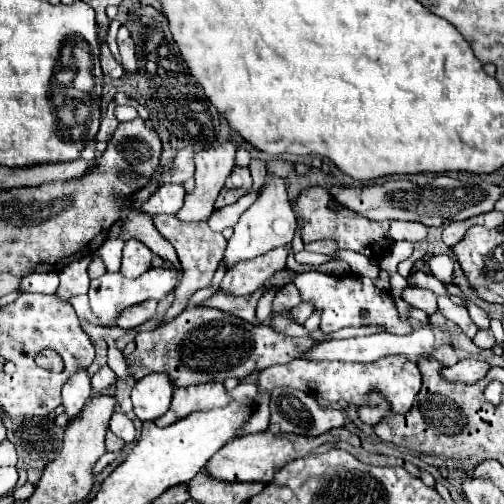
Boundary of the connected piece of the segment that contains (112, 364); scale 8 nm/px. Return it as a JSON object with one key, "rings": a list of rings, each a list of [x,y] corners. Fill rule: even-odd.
{"rings":[[[111,337],[106,338],[108,344],[107,365],[115,372],[117,377],[125,381],[128,377],[127,365],[123,353],[117,348],[116,340]]]}

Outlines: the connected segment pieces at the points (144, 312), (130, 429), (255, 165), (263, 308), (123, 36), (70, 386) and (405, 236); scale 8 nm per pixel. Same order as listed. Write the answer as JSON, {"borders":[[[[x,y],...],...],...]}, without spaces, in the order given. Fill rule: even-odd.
{"borders":[[[[144,301],[144,303],[132,305],[132,307],[124,309],[124,311],[116,317],[114,325],[116,325],[116,327],[122,327],[122,329],[132,329],[132,327],[138,327],[138,325],[146,323],[146,321],[154,315],[156,305],[158,305],[156,301]]],[[[114,413],[112,419],[110,419],[110,431],[116,435],[116,437],[122,437],[126,443],[132,443],[134,441],[134,423],[128,415],[124,413]]],[[[252,159],[250,165],[248,165],[248,169],[250,169],[252,181],[254,181],[252,191],[256,191],[256,189],[260,189],[264,185],[264,179],[266,179],[266,163],[260,161],[260,159]]],[[[276,289],[266,291],[266,293],[262,295],[262,299],[258,301],[258,307],[256,307],[256,321],[258,321],[258,323],[264,323],[264,321],[270,319],[270,315],[272,315],[272,299],[274,299],[276,293],[278,293]]],[[[124,25],[118,31],[118,49],[120,57],[122,57],[122,67],[128,71],[134,71],[134,67],[138,67],[136,65],[136,47]]],[[[80,367],[64,385],[62,389],[62,399],[66,407],[66,415],[74,417],[80,413],[80,407],[92,397],[92,385],[90,385],[90,375],[84,367]]],[[[392,221],[390,223],[390,237],[394,241],[422,241],[426,239],[428,227],[422,223],[406,223],[406,221]]]]}

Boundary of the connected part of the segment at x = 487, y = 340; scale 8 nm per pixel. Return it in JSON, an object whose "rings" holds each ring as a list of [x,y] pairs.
{"rings":[[[478,331],[472,341],[474,341],[474,345],[476,345],[478,349],[492,349],[492,347],[496,345],[492,331]]]}

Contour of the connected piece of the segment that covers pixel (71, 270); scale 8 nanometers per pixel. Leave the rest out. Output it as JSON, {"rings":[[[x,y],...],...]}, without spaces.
{"rings":[[[90,257],[78,259],[78,261],[70,263],[70,267],[64,267],[60,271],[60,287],[58,287],[56,295],[62,301],[68,301],[74,295],[88,293],[88,273],[86,273],[88,263],[90,263]]]}

